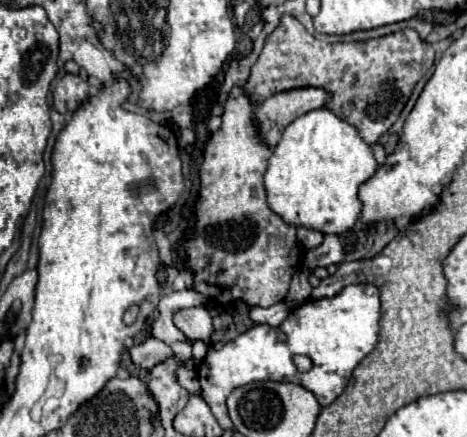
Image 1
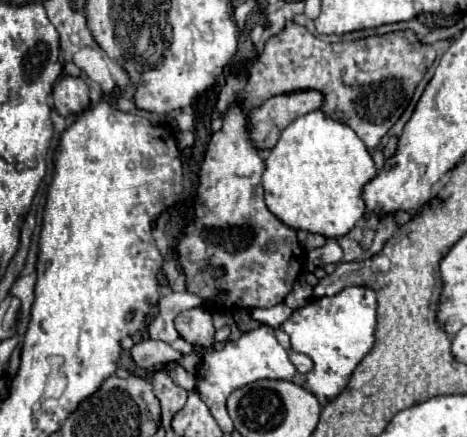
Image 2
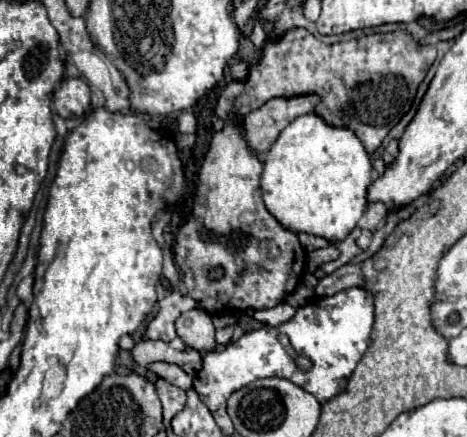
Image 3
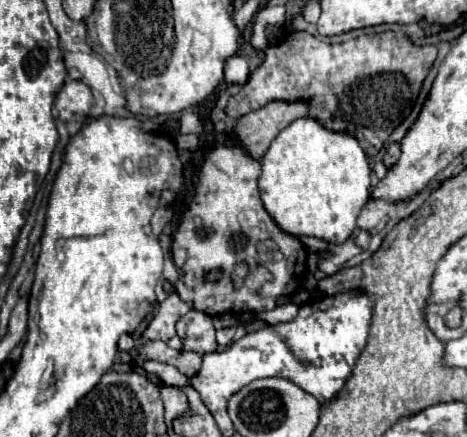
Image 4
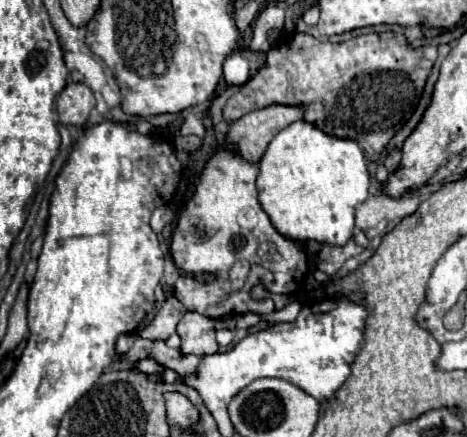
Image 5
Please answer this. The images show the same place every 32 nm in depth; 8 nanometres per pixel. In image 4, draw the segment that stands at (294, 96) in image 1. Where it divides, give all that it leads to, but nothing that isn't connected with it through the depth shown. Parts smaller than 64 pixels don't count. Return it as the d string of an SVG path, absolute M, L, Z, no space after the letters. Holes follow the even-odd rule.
M272 100L266 106L242 116L234 124L232 132L240 136L240 142L244 144L246 152L252 158L260 160L260 156L270 148L272 140L280 134L280 130L284 130L296 118L306 116L308 108L310 104L306 100L296 102Z

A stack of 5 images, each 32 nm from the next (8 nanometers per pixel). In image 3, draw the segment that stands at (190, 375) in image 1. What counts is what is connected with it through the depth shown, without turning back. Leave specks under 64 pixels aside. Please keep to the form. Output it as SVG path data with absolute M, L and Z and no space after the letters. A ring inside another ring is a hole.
M156 362L156 364L150 364L150 368L148 370L152 370L154 374L158 374L158 376L164 376L166 380L170 380L172 384L176 384L178 388L184 388L184 390L188 390L188 388L192 388L192 376L190 374L186 374L180 366L176 366L176 364L166 364L166 362Z

